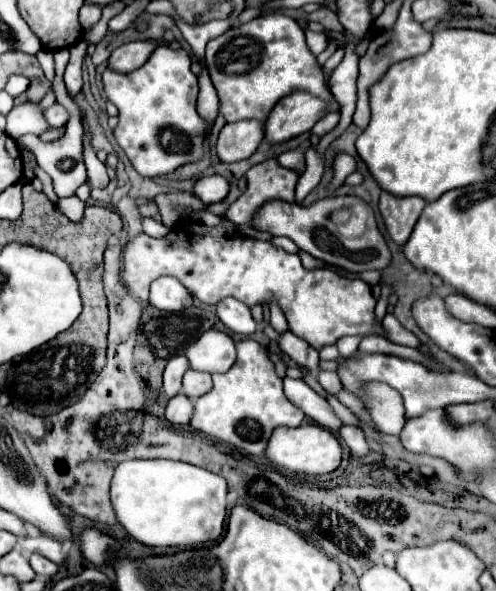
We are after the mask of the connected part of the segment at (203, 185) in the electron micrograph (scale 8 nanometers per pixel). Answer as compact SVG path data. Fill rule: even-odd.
M219 174L199 178L193 186L193 196L197 200L201 200L205 206L209 206L213 202L221 202L227 196L227 192L229 192L229 184Z

